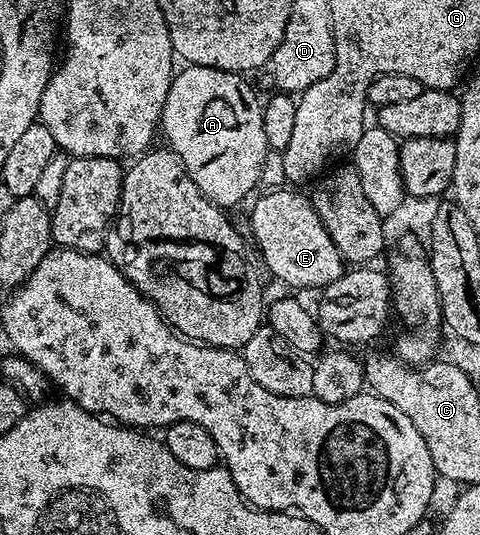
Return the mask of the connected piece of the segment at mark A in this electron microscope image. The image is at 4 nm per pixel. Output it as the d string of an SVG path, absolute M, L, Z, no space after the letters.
M186 65L170 80L168 97L164 101L161 134L166 134L169 150L175 151L186 166L187 173L196 181L200 193L213 203L227 205L251 198L250 190L261 184L261 171L268 150L262 120L263 100L249 78L236 71L225 71L215 67Z

